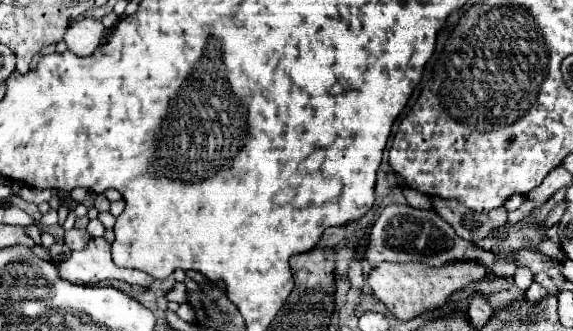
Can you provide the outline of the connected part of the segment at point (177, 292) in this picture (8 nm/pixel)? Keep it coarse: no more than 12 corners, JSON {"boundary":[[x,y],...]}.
{"boundary":[[177,282],[167,293],[169,302],[183,304],[187,302],[185,284]]}

